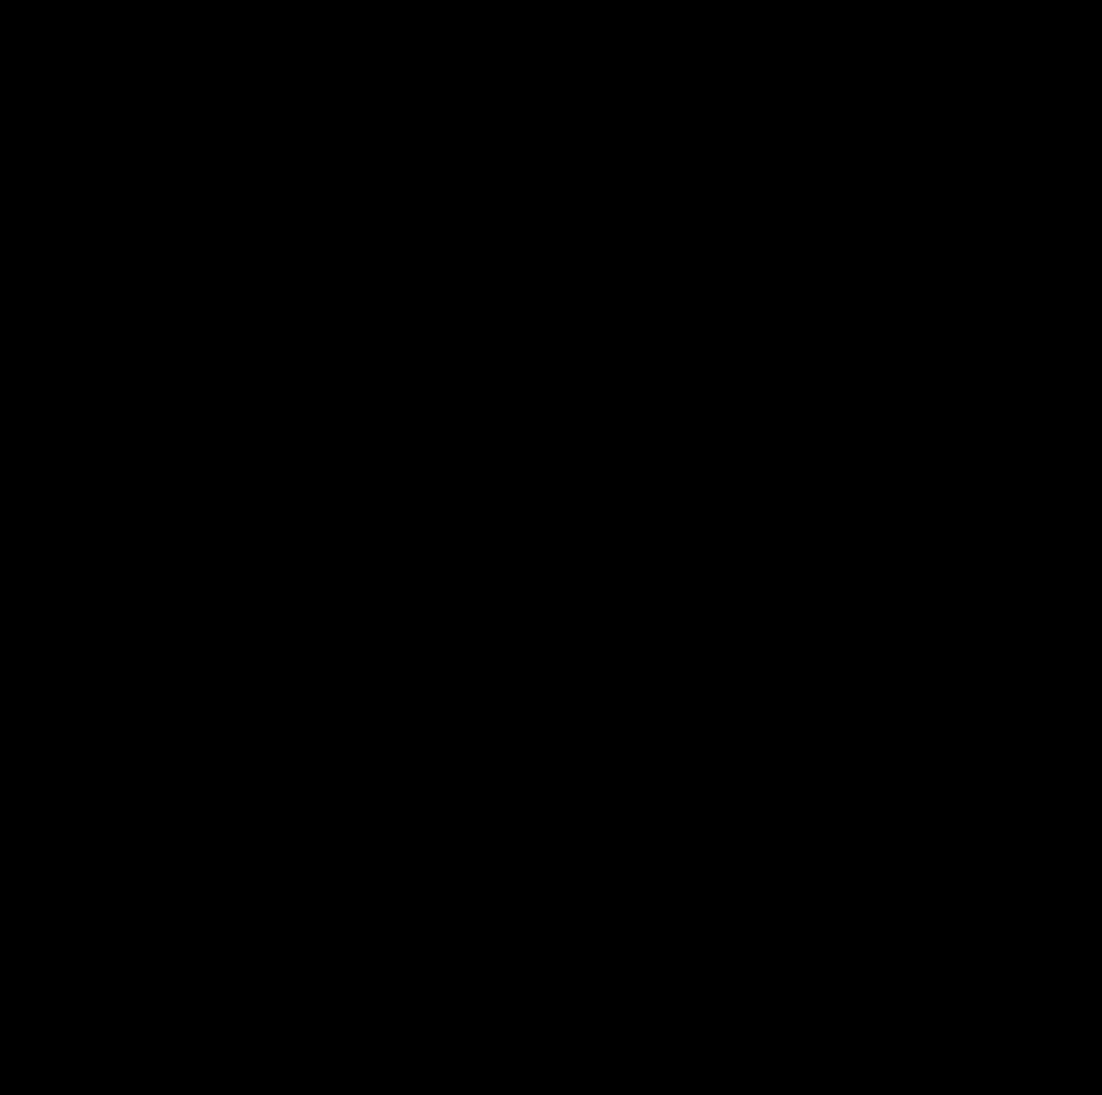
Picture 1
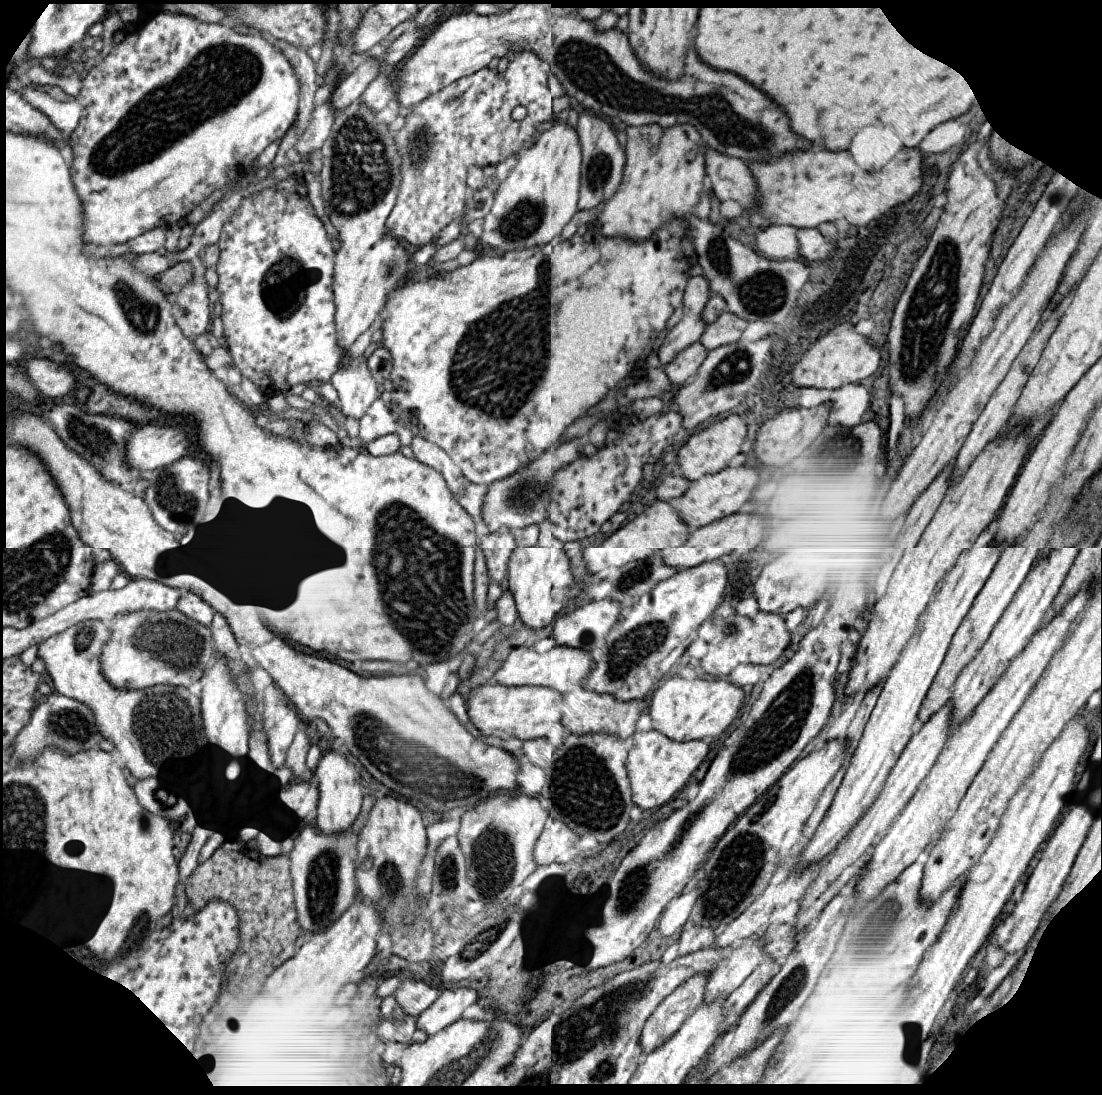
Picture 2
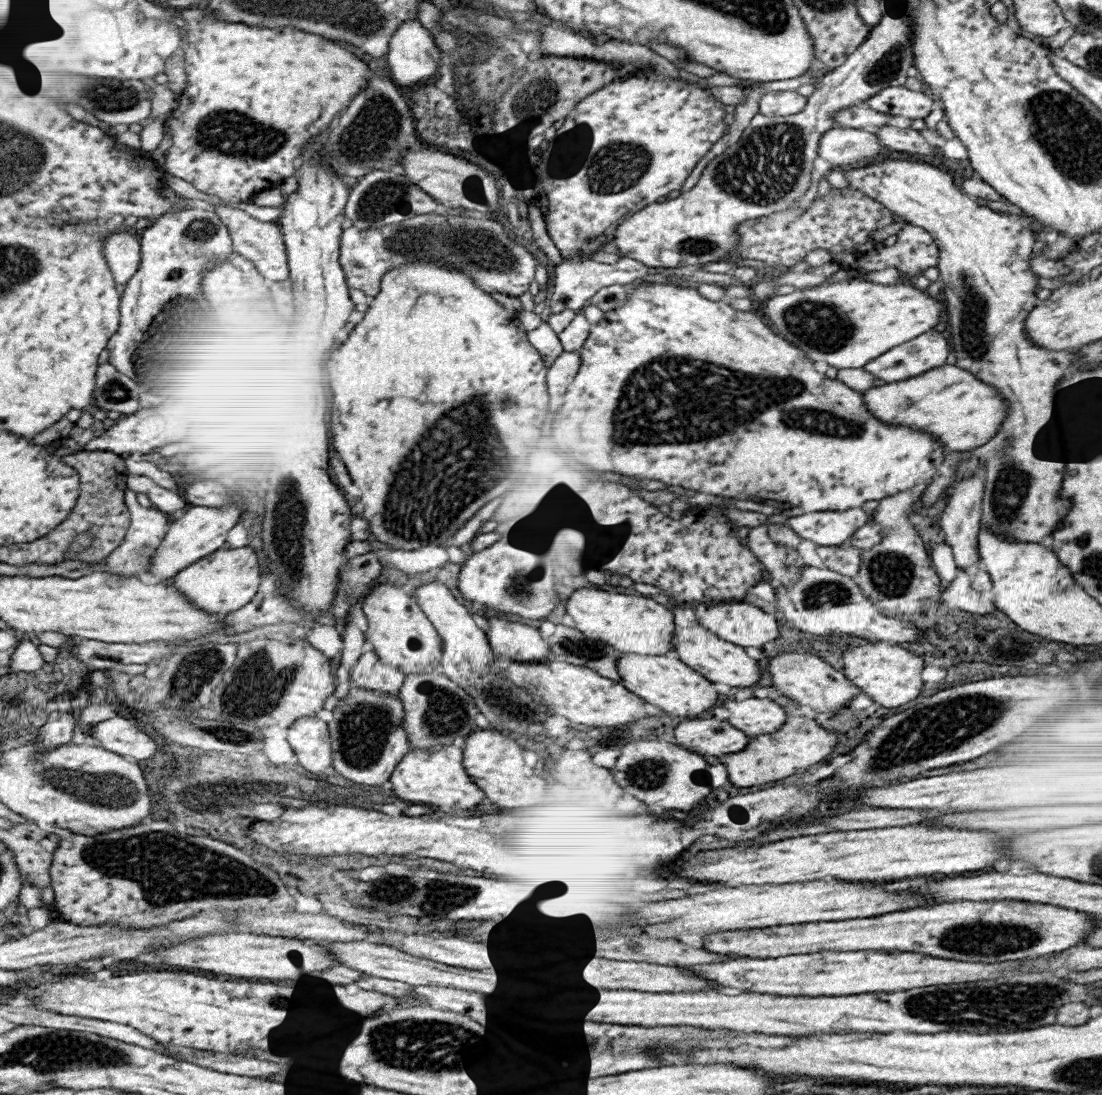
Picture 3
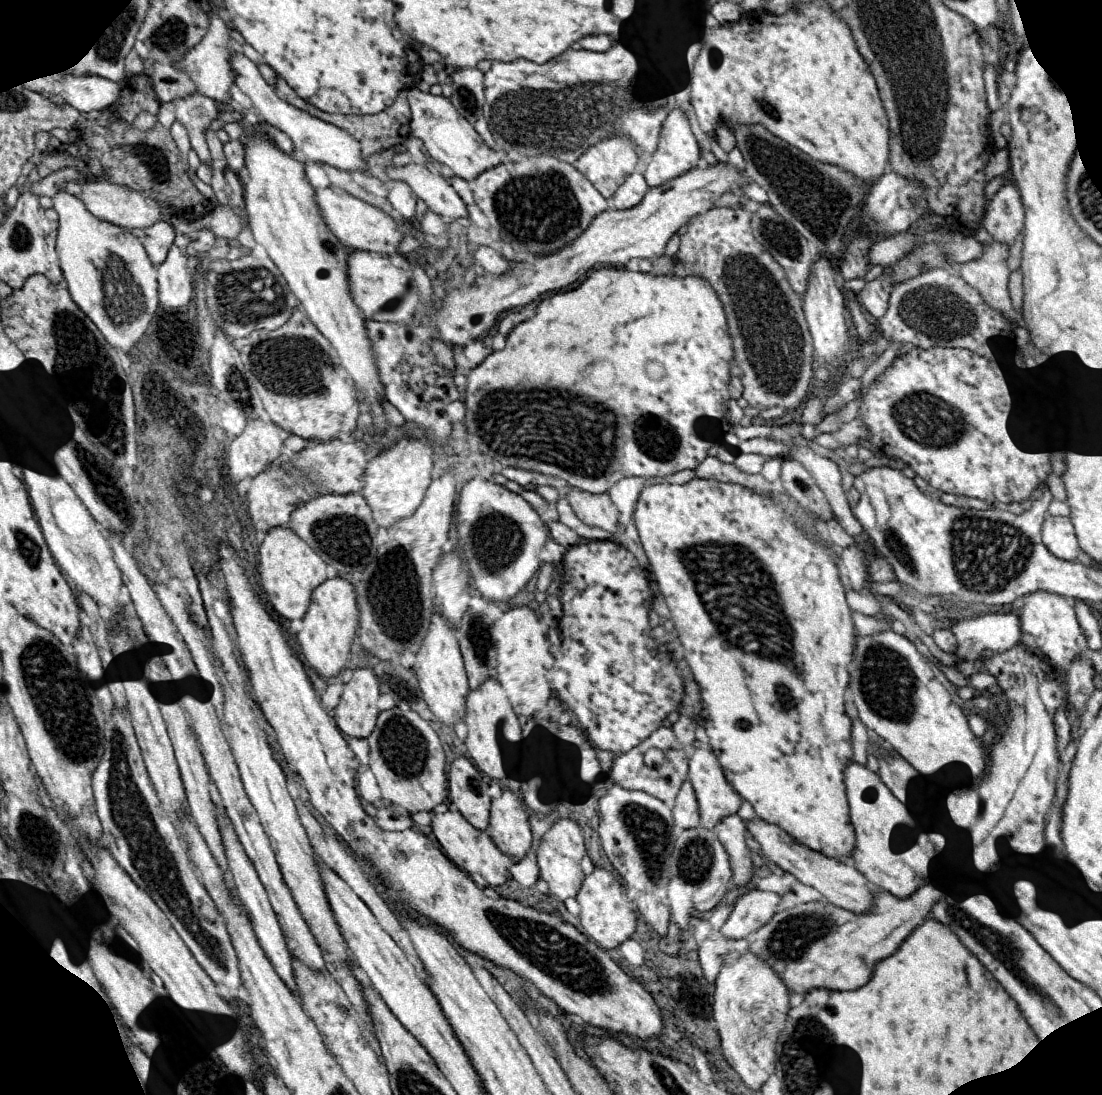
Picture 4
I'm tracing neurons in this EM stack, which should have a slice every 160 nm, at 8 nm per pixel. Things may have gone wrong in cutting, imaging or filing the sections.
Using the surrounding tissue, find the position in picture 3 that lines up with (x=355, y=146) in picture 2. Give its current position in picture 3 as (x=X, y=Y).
(x=765, y=149)

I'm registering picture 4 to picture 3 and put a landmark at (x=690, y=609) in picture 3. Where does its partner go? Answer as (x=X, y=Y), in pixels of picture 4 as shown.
(x=566, y=699)

